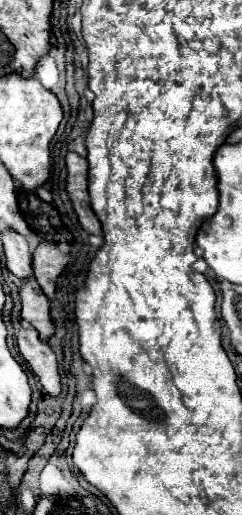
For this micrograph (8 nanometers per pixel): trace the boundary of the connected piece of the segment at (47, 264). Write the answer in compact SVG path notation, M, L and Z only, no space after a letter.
M39 242L37 252L33 256L33 276L49 300L55 298L57 278L63 274L67 264L69 256L65 256L53 242Z

